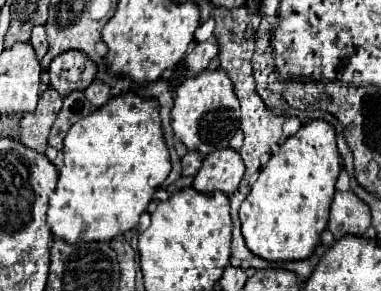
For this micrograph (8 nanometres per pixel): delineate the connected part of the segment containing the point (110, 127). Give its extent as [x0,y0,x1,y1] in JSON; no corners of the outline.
[48,94,170,242]

